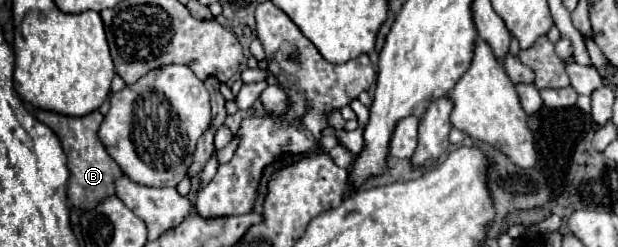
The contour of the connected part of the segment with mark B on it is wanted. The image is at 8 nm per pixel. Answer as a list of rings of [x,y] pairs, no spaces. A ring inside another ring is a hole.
[[[33,111],[35,117],[45,123],[61,141],[61,147],[67,155],[67,167],[69,167],[69,201],[77,209],[93,209],[97,203],[101,203],[107,197],[115,195],[115,181],[121,175],[121,169],[111,159],[111,155],[105,151],[97,131],[101,127],[103,115],[99,111],[93,111],[85,117],[65,117],[51,111]]]

